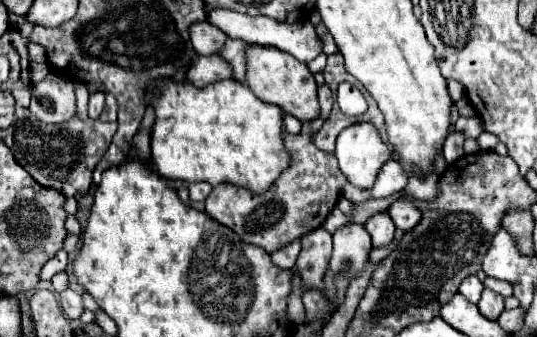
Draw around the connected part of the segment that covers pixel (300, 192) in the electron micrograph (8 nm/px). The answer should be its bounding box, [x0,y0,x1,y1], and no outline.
[204,86,346,254]

